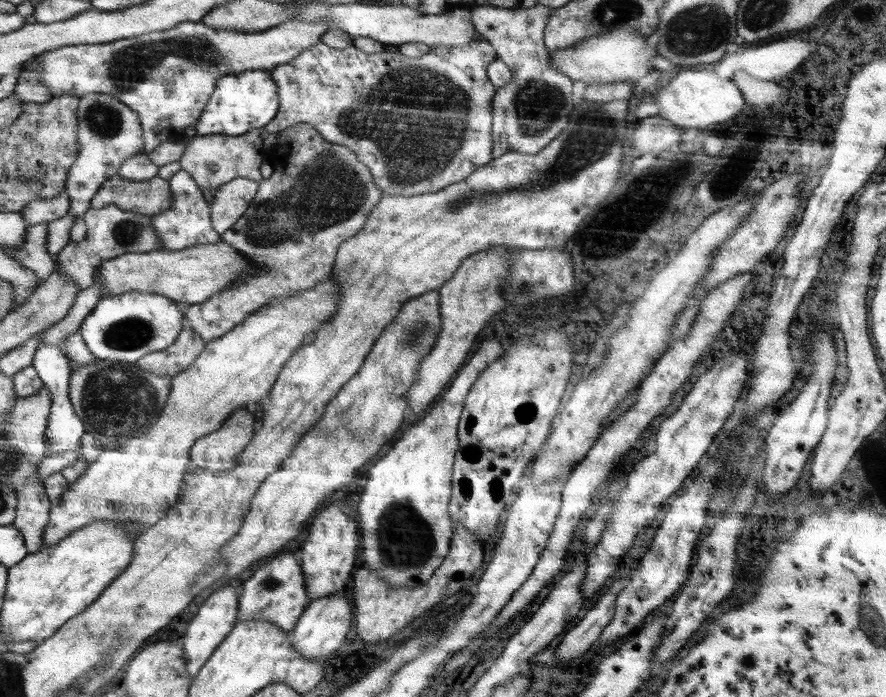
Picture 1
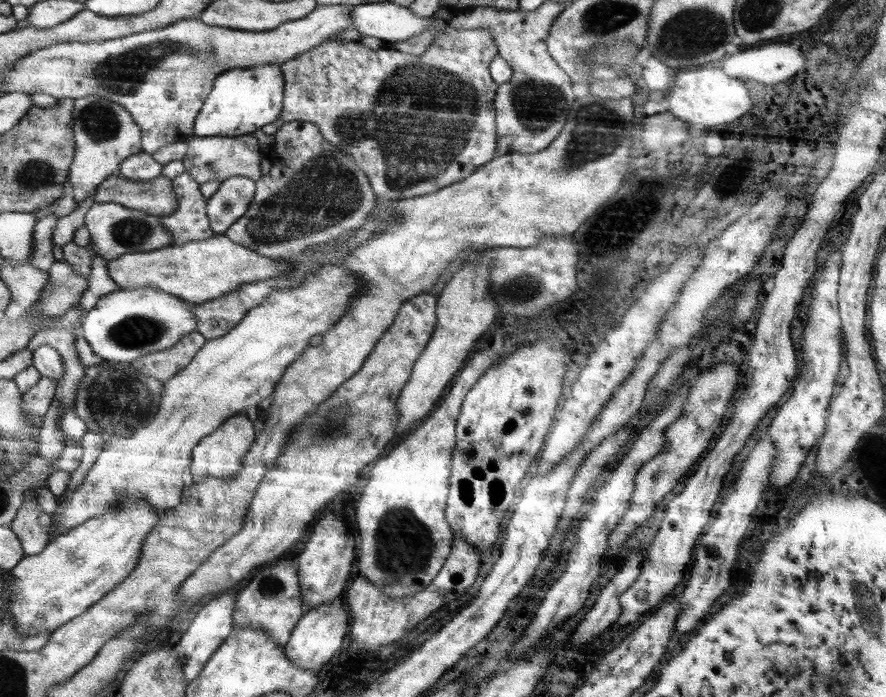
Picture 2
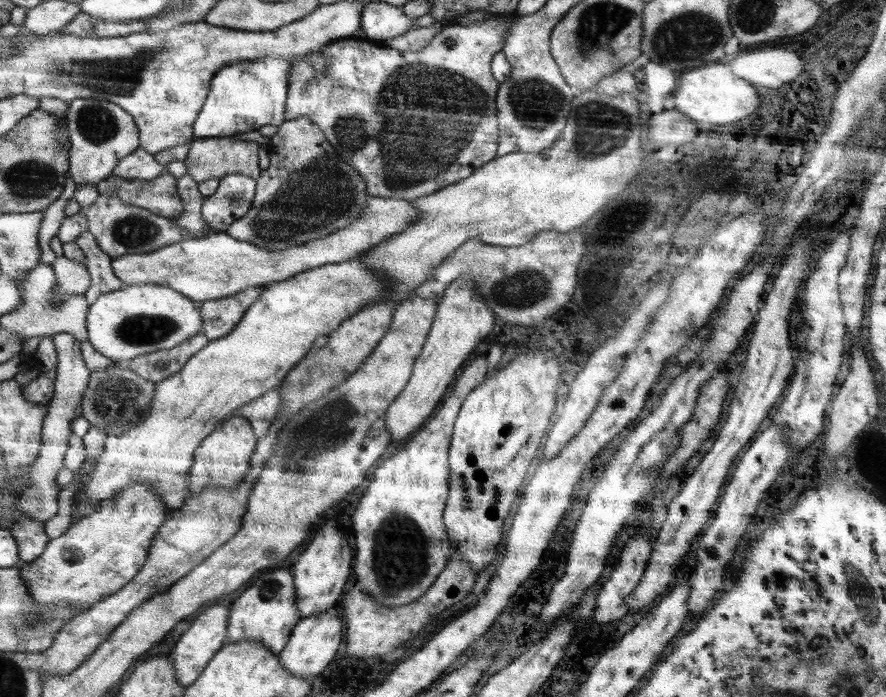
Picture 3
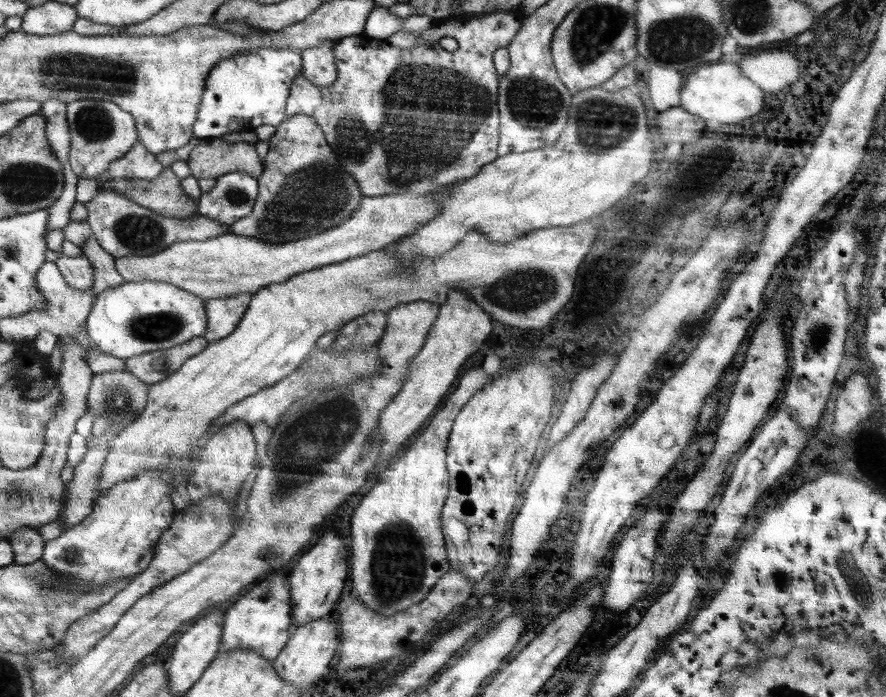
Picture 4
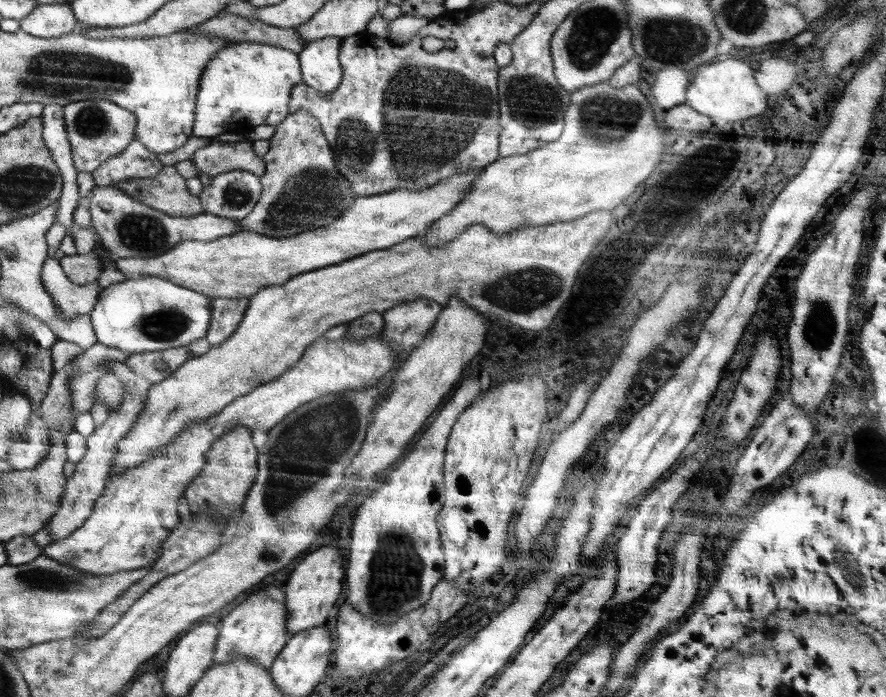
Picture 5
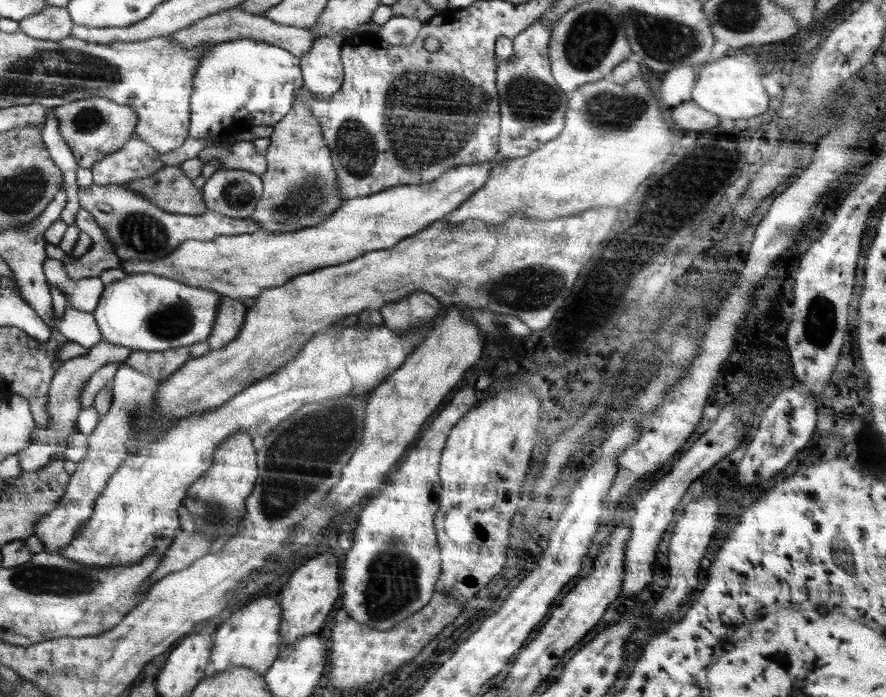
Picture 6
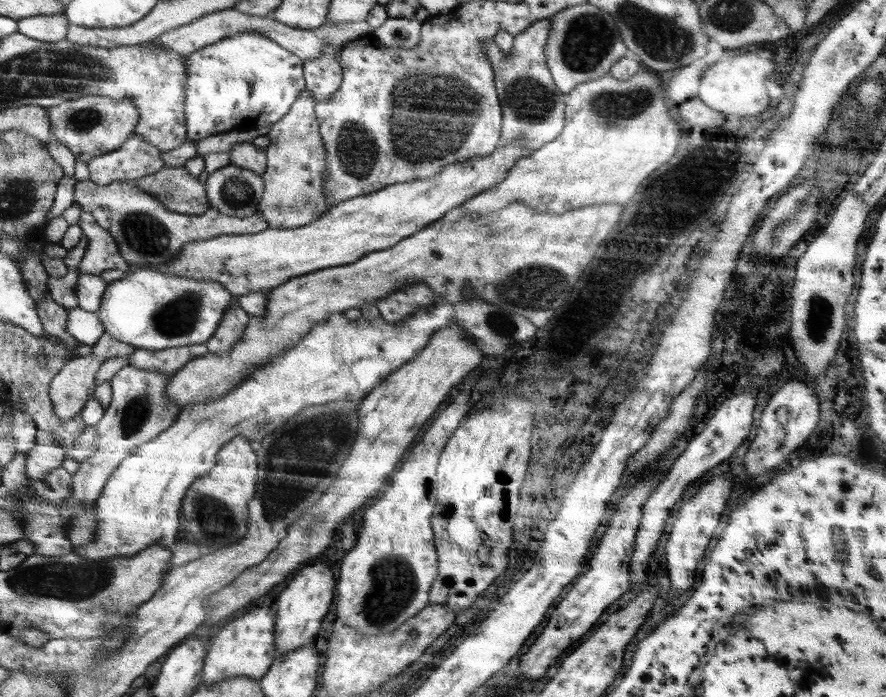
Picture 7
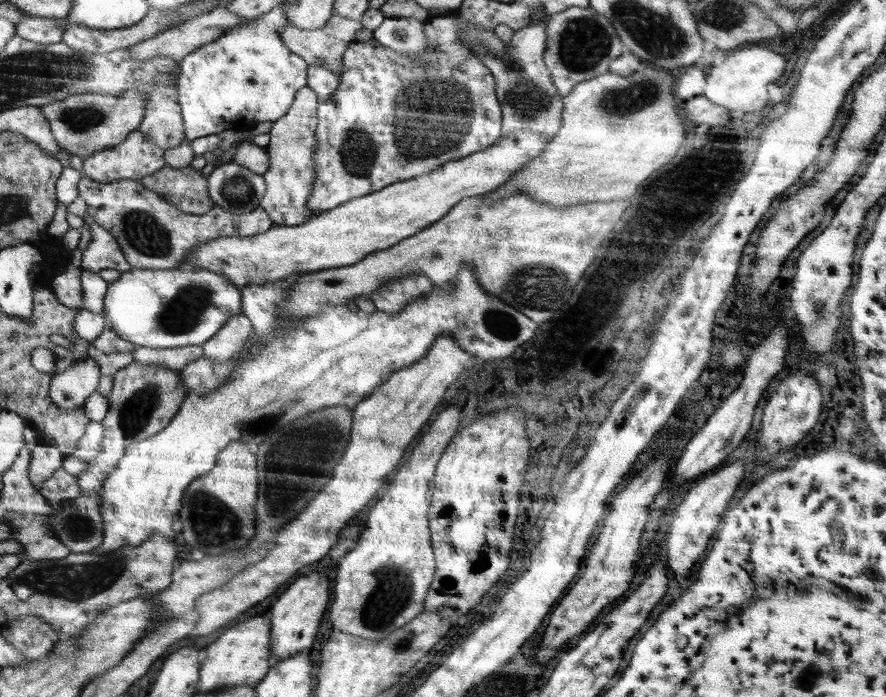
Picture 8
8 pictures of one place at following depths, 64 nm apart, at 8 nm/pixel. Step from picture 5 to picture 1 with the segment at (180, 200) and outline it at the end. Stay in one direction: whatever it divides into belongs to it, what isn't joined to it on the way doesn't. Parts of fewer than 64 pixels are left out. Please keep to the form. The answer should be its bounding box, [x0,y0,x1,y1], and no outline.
[91,174,172,216]

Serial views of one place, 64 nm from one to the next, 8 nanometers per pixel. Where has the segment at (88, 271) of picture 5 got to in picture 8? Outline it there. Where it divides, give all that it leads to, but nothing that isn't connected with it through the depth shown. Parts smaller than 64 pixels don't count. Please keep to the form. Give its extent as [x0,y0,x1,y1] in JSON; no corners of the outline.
[81,215,134,274]

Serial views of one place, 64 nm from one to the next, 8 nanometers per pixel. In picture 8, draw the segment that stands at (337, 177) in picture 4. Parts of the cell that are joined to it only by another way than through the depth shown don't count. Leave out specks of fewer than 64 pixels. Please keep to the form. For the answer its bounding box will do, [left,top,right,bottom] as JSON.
[259,85,319,226]

